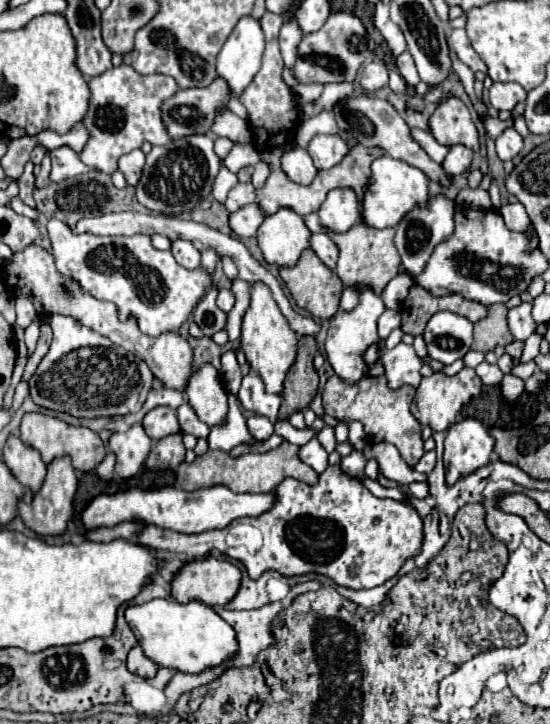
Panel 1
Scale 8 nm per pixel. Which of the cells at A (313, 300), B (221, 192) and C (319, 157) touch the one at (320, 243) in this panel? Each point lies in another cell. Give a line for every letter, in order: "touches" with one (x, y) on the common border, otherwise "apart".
A: touches (321, 260)
B: apart
C: apart

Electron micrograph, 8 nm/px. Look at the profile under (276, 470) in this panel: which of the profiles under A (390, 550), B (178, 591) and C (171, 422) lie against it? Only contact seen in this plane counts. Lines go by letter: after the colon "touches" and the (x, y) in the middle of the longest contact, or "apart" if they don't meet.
A: touches (296, 480)
B: apart
C: apart

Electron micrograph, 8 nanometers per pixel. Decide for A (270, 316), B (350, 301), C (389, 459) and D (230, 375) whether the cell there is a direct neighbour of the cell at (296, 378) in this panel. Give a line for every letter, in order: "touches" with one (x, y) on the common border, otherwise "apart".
A: touches (291, 366)
B: apart
C: apart
D: apart

